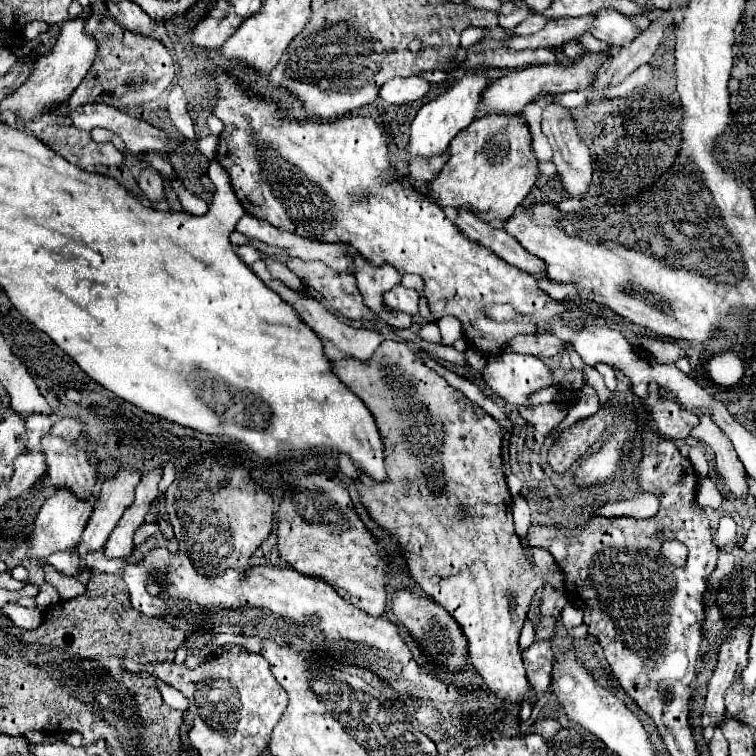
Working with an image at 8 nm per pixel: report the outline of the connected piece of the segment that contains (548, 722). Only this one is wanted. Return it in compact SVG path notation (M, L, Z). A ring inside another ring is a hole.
M543 719L543 721L533 723L529 731L531 731L531 733L539 733L539 735L545 737L545 739L551 739L559 729L561 729L561 723L559 723L559 721L555 721L555 719Z

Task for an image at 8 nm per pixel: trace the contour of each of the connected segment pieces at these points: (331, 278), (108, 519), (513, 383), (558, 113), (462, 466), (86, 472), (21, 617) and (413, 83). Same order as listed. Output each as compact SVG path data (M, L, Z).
M289 261L287 267L297 273L309 287L313 287L327 305L339 311L345 319L351 321L371 321L377 319L365 305L363 297L357 289L355 275L351 273L331 273L321 261L305 263L305 261Z
M127 465L119 469L115 477L107 479L101 485L93 515L83 531L83 541L79 543L81 553L87 553L89 549L101 549L105 545L109 533L121 519L123 511L133 503L133 493L139 479L141 475Z
M501 351L495 357L487 359L487 365L483 369L483 379L485 383L493 389L493 393L501 399L505 399L511 405L529 405L529 397L539 391L545 389L553 383L553 373L549 371L549 367L533 355L519 355L519 353L511 353L511 351Z
M549 103L547 107L543 107L543 115L541 115L541 131L547 137L551 149L553 149L553 163L557 167L557 175L561 181L561 187L567 195L581 199L591 183L591 157L589 157L589 147L579 139L577 127L575 127L575 119L571 115L571 111L559 103Z
M383 341L377 347L375 357L377 357L375 361L365 361L365 363L357 361L357 359L351 359L351 357L333 361L333 373L367 405L367 409L373 413L373 419L375 419L377 429L379 429L381 439L383 439L387 479L385 481L371 481L371 485L367 485L365 481L361 481L361 477L357 477L355 483L361 489L361 501L369 509L371 517L379 525L383 525L387 531L391 531L395 535L395 539L401 543L401 547L405 551L405 557L407 557L407 563L409 563L409 569L411 569L411 575L421 585L421 589L429 597L433 597L433 601L437 601L443 609L447 609L449 615L459 623L463 635L467 637L469 659L471 659L473 667L477 669L477 673L491 687L491 691L497 693L499 699L521 703L521 701L533 697L533 689L527 683L525 667L523 667L523 661L521 661L521 655L519 655L519 643L517 643L519 641L519 631L521 631L521 627L525 623L525 617L527 617L533 593L541 585L545 585L545 583L551 583L553 587L561 587L563 589L563 575L561 575L559 567L555 565L555 559L545 549L531 549L535 563L529 563L527 555L525 555L525 549L523 549L523 545L521 545L521 541L519 541L519 537L517 537L517 533L513 529L513 513L511 513L513 499L509 495L509 487L505 483L505 473L503 473L503 463L501 463L501 427L499 427L499 423L491 415L487 415L481 407L477 407L473 401L469 401L461 391L453 389L441 375L437 375L433 369L429 369L421 361L421 357L417 353L413 353L413 349L409 349L407 343Z
M53 433L41 437L43 453L47 457L47 473L57 487L69 487L83 499L95 501L97 471L89 463L85 451L75 443Z
M5 603L1 607L1 613L7 615L17 627L23 627L23 629L35 629L37 625L41 625L41 617L43 617L43 613L37 607L27 609L27 607L21 607L19 603Z
M411 75L411 77L389 79L385 85L381 85L379 97L389 103L411 103L415 99L421 99L427 91L429 83L419 75Z

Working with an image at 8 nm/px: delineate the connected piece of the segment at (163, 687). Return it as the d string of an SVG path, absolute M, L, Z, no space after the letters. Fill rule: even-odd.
M157 680L156 685L162 695L163 701L167 705L175 710L180 710L182 712L187 711L189 702L181 692L161 680Z

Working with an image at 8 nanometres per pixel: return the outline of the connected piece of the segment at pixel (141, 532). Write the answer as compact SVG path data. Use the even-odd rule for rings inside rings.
M143 523L143 525L137 529L137 533L135 533L135 537L133 537L133 543L139 547L147 537L151 537L151 535L155 535L155 533L159 533L159 525L155 525L155 523Z

